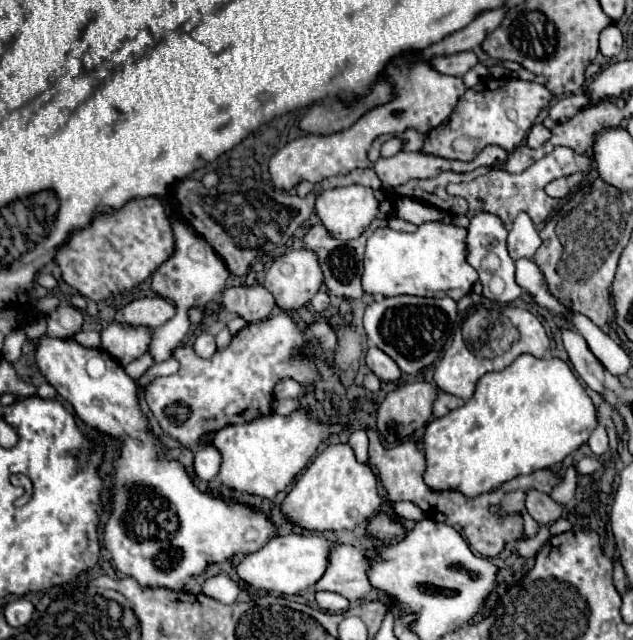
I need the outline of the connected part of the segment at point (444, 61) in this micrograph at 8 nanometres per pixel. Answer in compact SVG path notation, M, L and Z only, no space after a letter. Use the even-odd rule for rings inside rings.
M462 51L462 53L454 53L454 55L442 55L442 57L432 57L432 67L440 73L446 75L456 75L456 77L464 77L464 73L474 67L478 63L474 51Z

